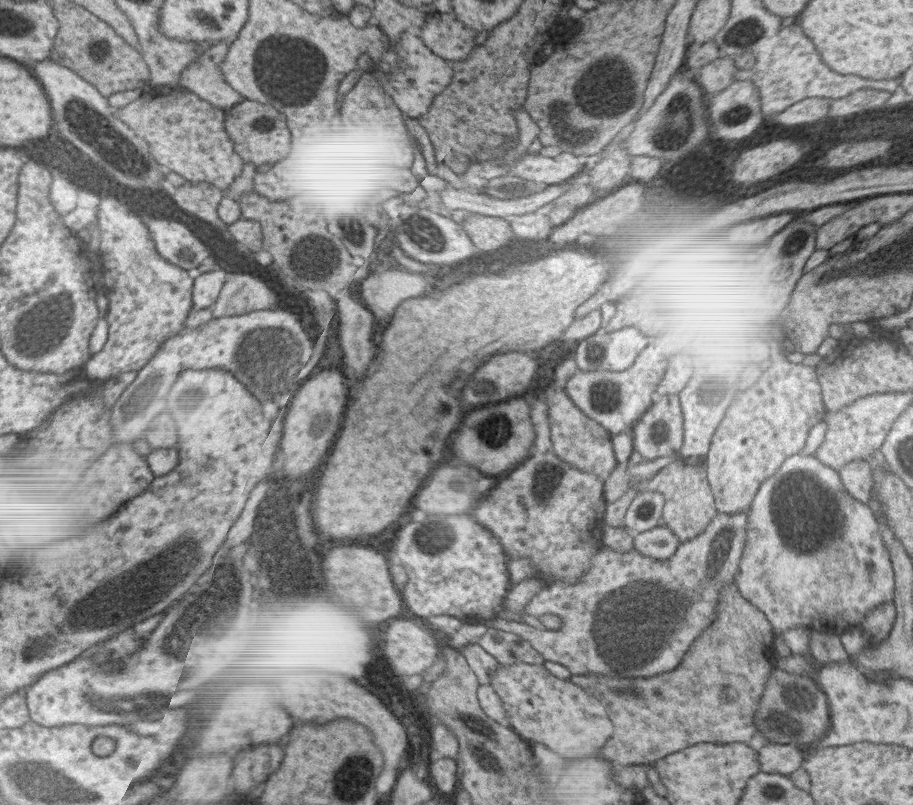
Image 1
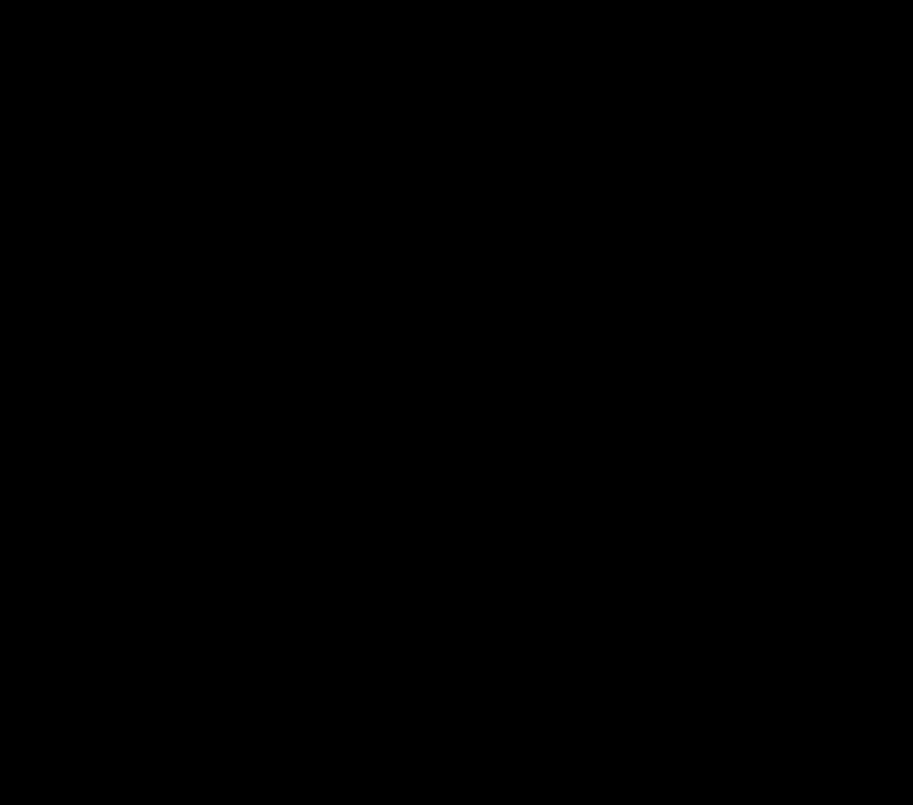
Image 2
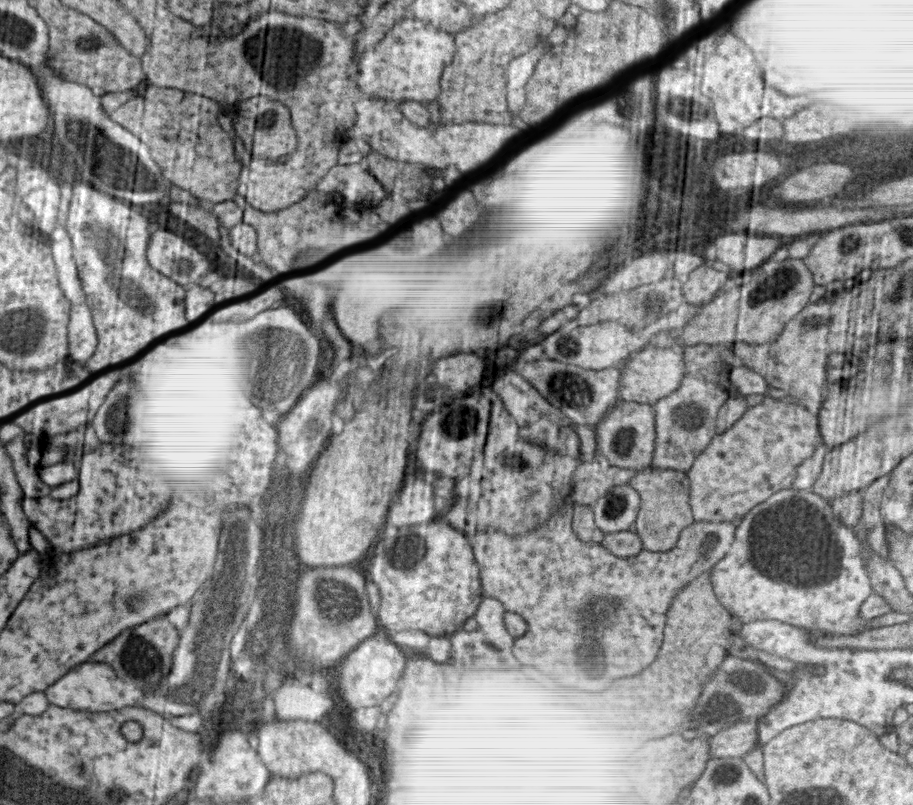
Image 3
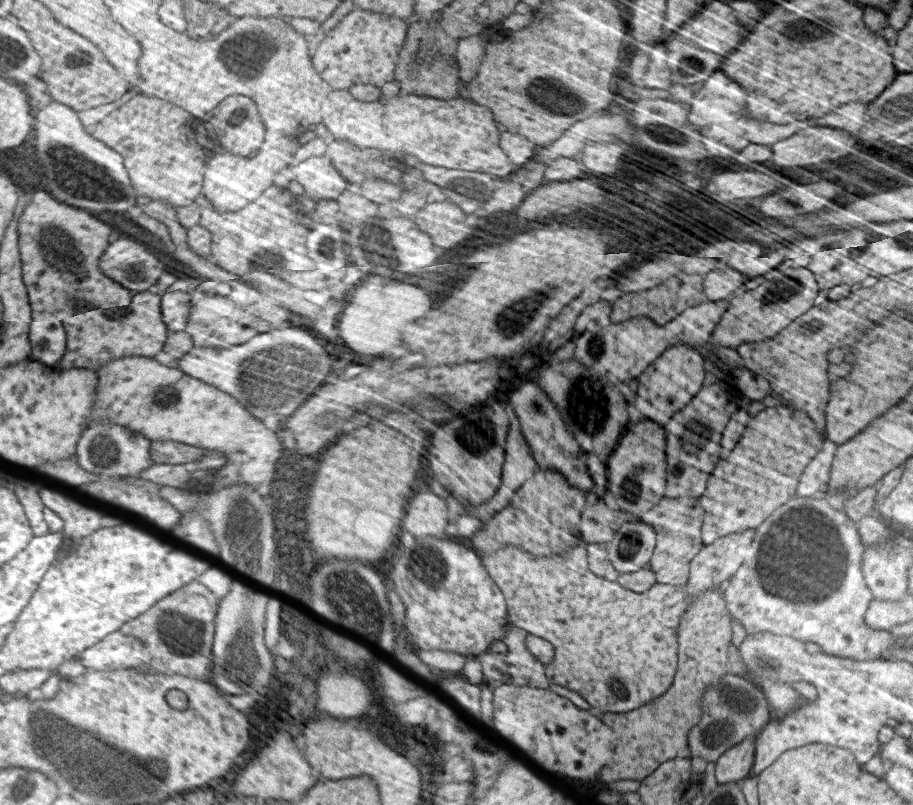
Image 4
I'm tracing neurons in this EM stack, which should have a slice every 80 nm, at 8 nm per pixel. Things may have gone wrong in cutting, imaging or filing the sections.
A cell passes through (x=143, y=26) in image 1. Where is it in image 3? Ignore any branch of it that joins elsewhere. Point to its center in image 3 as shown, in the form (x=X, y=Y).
(x=302, y=63)

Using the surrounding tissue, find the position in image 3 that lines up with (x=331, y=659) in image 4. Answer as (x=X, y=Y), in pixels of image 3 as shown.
(x=286, y=677)

